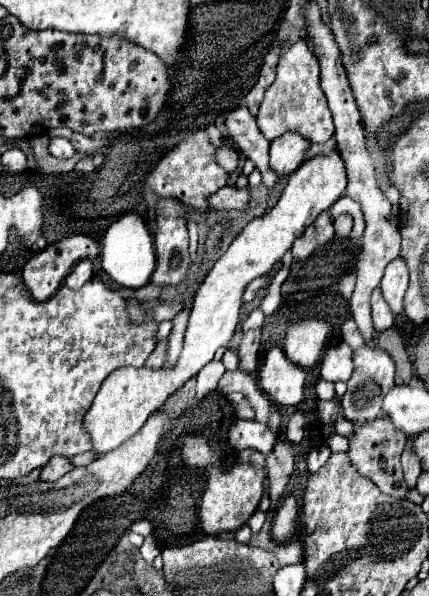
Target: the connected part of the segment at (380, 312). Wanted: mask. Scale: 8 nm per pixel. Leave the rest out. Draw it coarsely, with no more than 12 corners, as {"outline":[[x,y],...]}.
{"outline":[[381,289],[371,295],[375,331],[393,327],[389,313]]}

